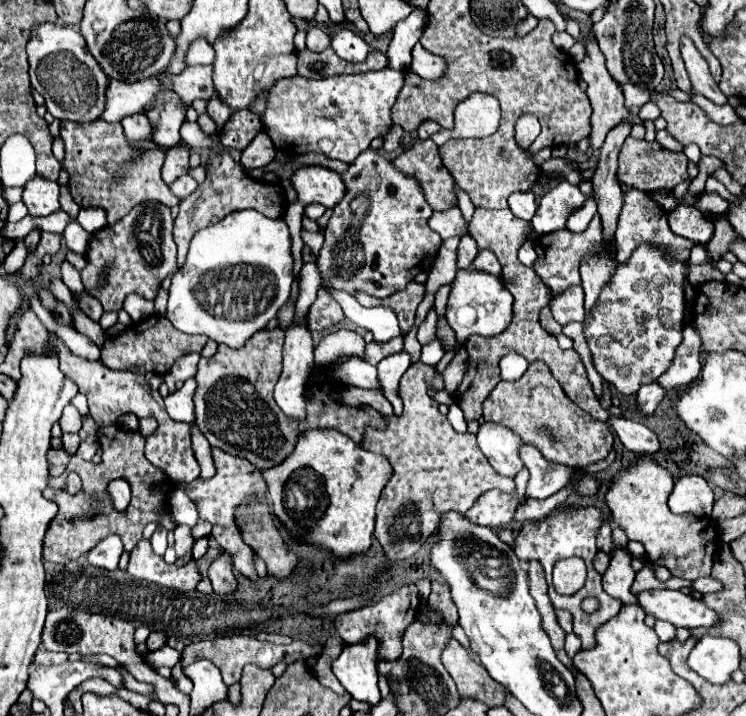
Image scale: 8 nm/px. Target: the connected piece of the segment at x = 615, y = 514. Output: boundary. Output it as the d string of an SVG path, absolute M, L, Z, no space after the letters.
M646 454L612 476L606 490L606 506L610 508L612 520L626 532L628 540L638 540L644 544L650 564L666 566L674 576L686 580L710 576L714 552L720 542L716 522L700 520L698 516L672 514L666 506L672 484L672 474Z

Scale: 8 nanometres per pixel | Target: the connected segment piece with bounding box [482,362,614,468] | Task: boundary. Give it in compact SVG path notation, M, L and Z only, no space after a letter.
M532 362L524 376L516 382L500 382L484 400L484 420L510 428L524 442L532 444L550 462L570 468L584 468L590 462L602 460L612 448L612 432L606 422L594 420L578 408L562 390L560 382L544 362Z

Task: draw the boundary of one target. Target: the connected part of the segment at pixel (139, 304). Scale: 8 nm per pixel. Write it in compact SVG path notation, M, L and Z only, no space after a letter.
M130 294L124 300L124 310L130 314L130 318L134 322L140 322L140 320L144 320L144 318L148 318L148 316L154 314L154 304L150 300L144 300L138 294Z

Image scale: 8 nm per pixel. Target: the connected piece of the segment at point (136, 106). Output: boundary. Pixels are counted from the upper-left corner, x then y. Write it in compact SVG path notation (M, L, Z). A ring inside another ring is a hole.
M156 76L140 80L136 84L124 84L120 80L108 78L102 120L120 122L124 116L142 112L148 100L152 100L152 92L156 92Z

